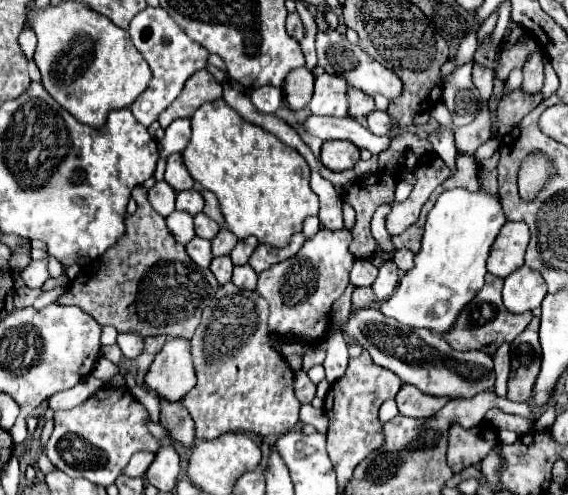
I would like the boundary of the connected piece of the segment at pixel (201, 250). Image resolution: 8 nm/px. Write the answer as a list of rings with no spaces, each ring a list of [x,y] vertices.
[[[194,237],[188,245],[186,245],[186,253],[190,255],[190,259],[200,265],[200,267],[208,267],[212,261],[212,253],[210,253],[210,241],[202,239],[202,237]]]

